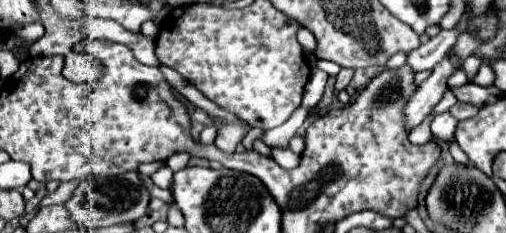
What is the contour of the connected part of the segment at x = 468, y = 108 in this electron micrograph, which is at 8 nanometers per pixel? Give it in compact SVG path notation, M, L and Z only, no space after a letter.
M455 103L451 109L449 109L449 113L455 117L455 119L471 119L471 117L475 117L477 115L477 107L473 107L473 105L463 105L463 103Z

